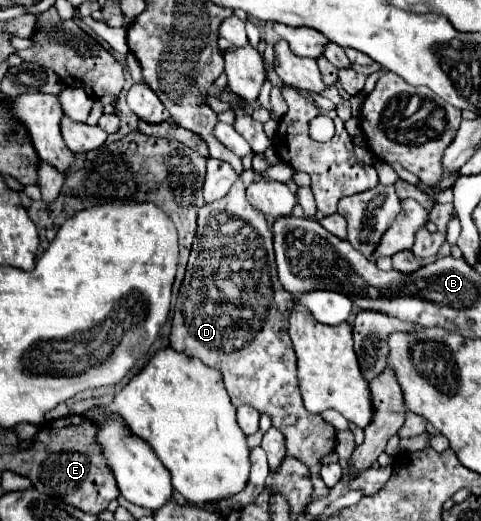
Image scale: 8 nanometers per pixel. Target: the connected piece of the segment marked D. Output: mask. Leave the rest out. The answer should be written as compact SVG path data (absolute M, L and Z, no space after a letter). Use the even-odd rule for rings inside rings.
M241 180L235 182L233 190L221 202L205 204L197 216L197 234L193 240L193 248L189 254L187 274L183 278L179 298L175 302L173 328L171 328L171 348L183 352L187 356L199 358L203 364L217 368L223 374L225 388L233 406L249 404L259 412L271 416L273 426L283 432L287 440L287 454L301 460L313 480L313 498L311 502L325 498L329 488L321 482L317 464L325 454L335 448L335 428L331 424L323 424L317 414L305 410L301 402L301 392L297 386L297 358L293 344L289 346L289 314L293 310L295 296L283 288L277 278L275 254L273 254L273 234L271 224L249 206L245 198L245 186Z

